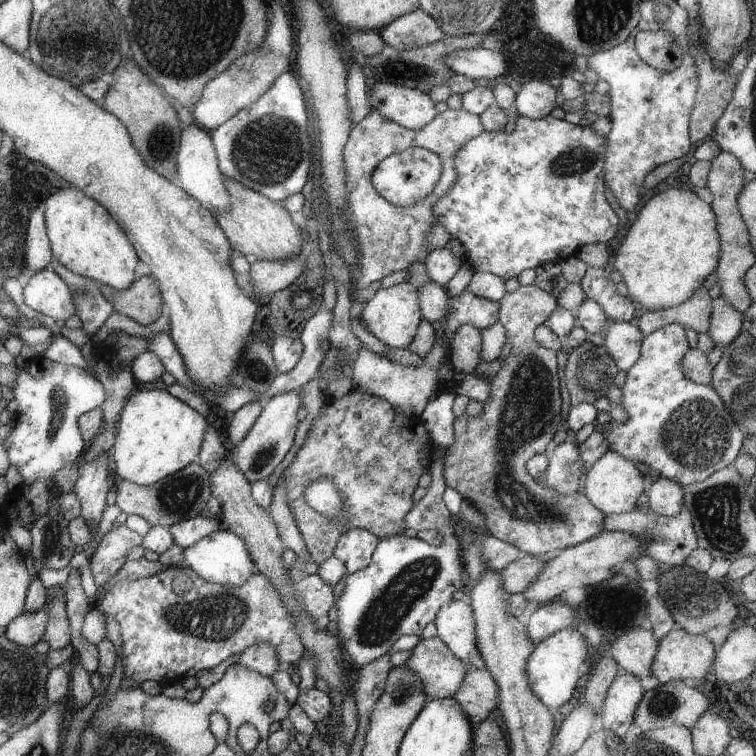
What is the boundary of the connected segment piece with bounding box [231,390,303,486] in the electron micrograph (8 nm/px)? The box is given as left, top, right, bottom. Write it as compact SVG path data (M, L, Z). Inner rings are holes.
M289 390L285 394L277 394L273 396L269 402L263 404L263 410L259 414L259 418L255 420L255 424L251 426L251 430L245 434L243 442L237 444L237 454L233 454L233 464L235 468L245 474L245 480L249 480L249 484L253 486L253 482L261 482L263 478L267 478L279 464L281 460L287 456L289 448L293 446L293 438L295 438L295 430L297 430L297 410L301 404L301 396L299 390Z

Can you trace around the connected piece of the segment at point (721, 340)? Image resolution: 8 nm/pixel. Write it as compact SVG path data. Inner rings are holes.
M723 296L713 298L711 302L711 316L709 316L709 328L707 336L713 342L713 348L725 348L741 334L743 314L733 310Z

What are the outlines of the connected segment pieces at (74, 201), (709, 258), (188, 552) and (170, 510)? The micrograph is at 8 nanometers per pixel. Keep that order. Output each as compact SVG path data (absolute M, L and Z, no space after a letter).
M65 188L43 202L45 214L45 230L49 236L49 248L53 250L53 260L57 260L65 270L89 278L97 286L109 286L115 292L129 290L135 282L135 266L137 266L137 250L131 240L125 236L123 228L97 204L75 188Z
M669 188L655 196L649 196L623 242L615 244L615 254L611 260L611 272L621 276L621 282L627 286L627 298L631 302L639 304L647 312L675 308L683 304L699 286L703 286L703 280L707 280L707 276L711 276L717 268L719 234L715 228L715 214L709 204L705 204L701 198L697 198L697 194L689 190Z
M221 530L221 532L213 532L207 534L205 538L197 540L193 546L183 550L183 560L179 564L181 568L189 568L191 572L195 572L201 580L209 582L209 584L219 584L219 586L241 586L251 574L255 574L253 566L253 556L249 554L247 546L243 540L239 540L235 534L231 534L229 530Z
M197 464L185 466L185 470L179 470L177 474L169 474L169 478L161 478L155 486L137 486L127 480L115 478L113 488L117 498L115 506L127 514L127 516L139 516L143 518L149 526L163 526L171 528L177 526L177 522L201 516L201 510L205 510L207 500L211 498L209 494L209 472Z

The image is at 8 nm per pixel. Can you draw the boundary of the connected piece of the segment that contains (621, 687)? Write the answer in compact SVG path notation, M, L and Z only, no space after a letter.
M631 674L617 676L603 700L603 708L599 714L599 722L607 730L611 730L613 736L623 738L627 734L627 728L633 724L633 716L637 710L637 704L643 696L643 688L639 684L639 678Z

